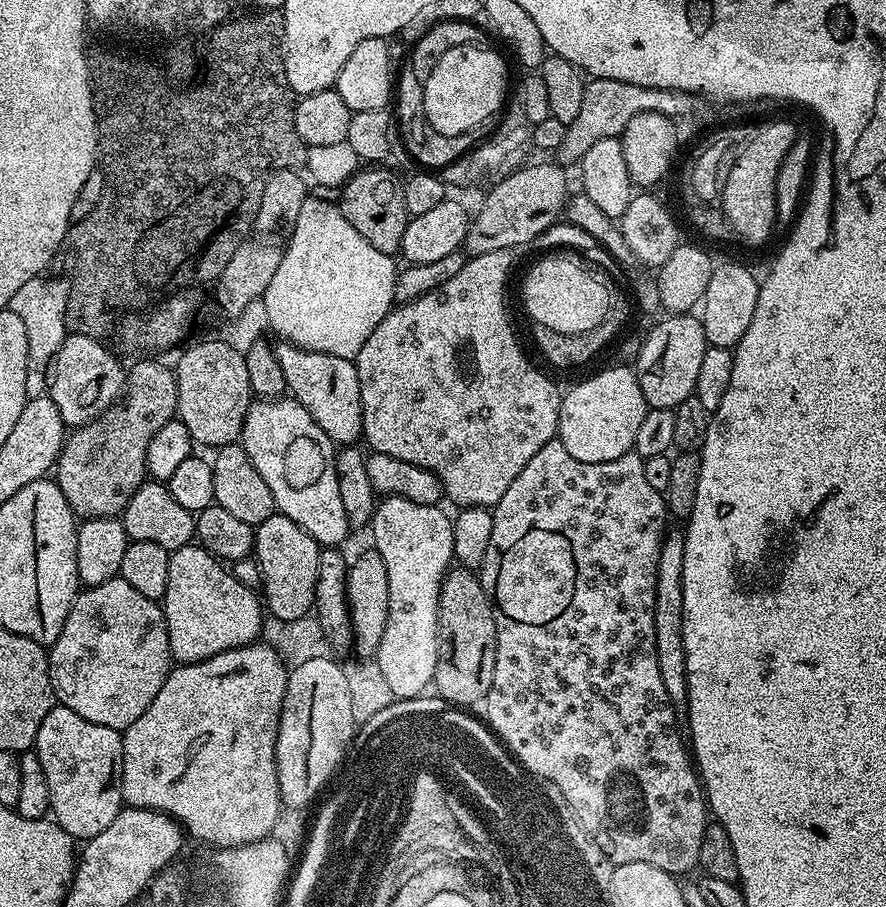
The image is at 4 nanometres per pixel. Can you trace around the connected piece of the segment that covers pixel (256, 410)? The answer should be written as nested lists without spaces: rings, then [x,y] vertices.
[[[290,396],[278,400],[253,401],[246,414],[246,422],[242,426],[238,442],[246,450],[250,462],[254,462],[254,470],[258,470],[266,486],[270,486],[270,494],[274,494],[279,515],[298,522],[298,526],[309,532],[321,546],[343,545],[343,540],[350,535],[350,529],[346,518],[346,506],[342,506],[342,494],[338,494],[337,449],[332,439],[322,430],[322,426],[318,426],[318,422],[314,422],[314,418],[306,414],[300,403]]]

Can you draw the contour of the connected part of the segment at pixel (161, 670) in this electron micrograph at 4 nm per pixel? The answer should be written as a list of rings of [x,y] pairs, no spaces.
[[[119,575],[77,592],[70,614],[66,614],[62,634],[58,634],[48,652],[48,673],[57,701],[74,710],[74,714],[82,714],[86,722],[98,722],[98,726],[110,726],[119,733],[142,718],[146,706],[154,702],[173,667],[163,607],[157,601],[145,598]]]

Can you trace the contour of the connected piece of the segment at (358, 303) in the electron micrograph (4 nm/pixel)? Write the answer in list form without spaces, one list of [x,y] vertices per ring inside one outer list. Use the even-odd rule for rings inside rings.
[[[312,198],[309,204],[304,205],[301,212],[300,225],[296,230],[295,243],[292,243],[291,251],[288,251],[288,258],[284,260],[283,267],[279,267],[270,286],[266,286],[266,294],[262,301],[262,308],[268,315],[268,324],[274,331],[280,335],[281,341],[296,344],[300,348],[305,348],[307,352],[321,352],[322,354],[334,354],[338,358],[346,358],[352,360],[362,350],[362,346],[366,346],[366,338],[370,338],[370,334],[374,334],[374,326],[378,326],[378,322],[382,322],[382,318],[386,318],[386,314],[391,312],[396,299],[396,273],[398,264],[395,264],[393,257],[389,253],[382,250],[374,250],[374,246],[370,246],[370,242],[366,242],[366,238],[362,238],[362,234],[358,234],[358,230],[354,230],[354,226],[350,226],[350,222],[346,222],[344,215],[340,213],[339,203],[328,200],[319,200]]]

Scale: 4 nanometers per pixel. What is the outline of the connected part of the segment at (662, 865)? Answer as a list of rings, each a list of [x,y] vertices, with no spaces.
[[[560,439],[551,440],[542,446],[542,450],[538,450],[538,454],[534,454],[534,458],[530,458],[530,462],[526,462],[526,470],[514,478],[514,483],[507,488],[506,494],[502,494],[500,501],[491,509],[491,514],[494,551],[486,554],[482,569],[484,588],[492,597],[496,619],[494,682],[490,682],[486,701],[489,729],[525,772],[538,780],[554,782],[558,790],[562,790],[562,798],[566,798],[582,826],[614,865],[646,862],[670,874],[695,869],[700,862],[698,850],[702,846],[704,827],[710,822],[710,813],[681,725],[680,728],[676,725],[678,713],[672,707],[666,686],[662,686],[662,673],[658,671],[654,646],[654,590],[658,554],[666,531],[664,519],[669,519],[670,513],[662,493],[646,482],[644,457],[631,451],[622,454],[622,458],[614,458],[614,462],[578,462],[578,458],[574,458],[574,454],[562,446]]]

